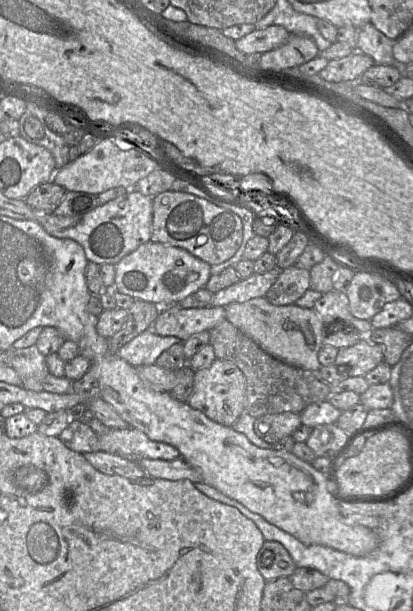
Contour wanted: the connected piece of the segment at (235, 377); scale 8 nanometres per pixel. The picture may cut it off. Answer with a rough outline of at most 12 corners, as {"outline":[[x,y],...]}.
{"outline":[[215,359],[195,371],[186,403],[231,427],[245,412],[245,376]]}

